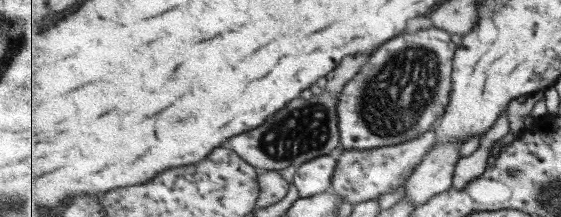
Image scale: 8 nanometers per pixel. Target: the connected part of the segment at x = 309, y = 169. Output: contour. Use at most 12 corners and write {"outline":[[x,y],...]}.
{"outline":[[338,155],[299,166],[298,197],[313,197],[333,185]]}

